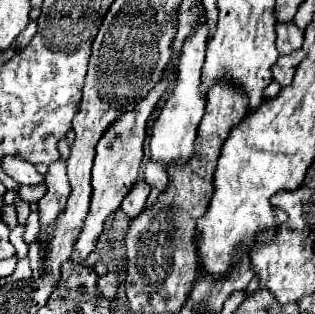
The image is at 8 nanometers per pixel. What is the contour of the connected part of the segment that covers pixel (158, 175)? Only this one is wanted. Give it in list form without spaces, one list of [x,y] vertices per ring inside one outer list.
[[[149,161],[143,171],[143,181],[151,187],[151,193],[147,199],[147,209],[149,209],[149,207],[153,207],[155,199],[167,189],[167,181],[169,181],[167,169],[163,169],[163,165],[155,165],[153,161]]]

